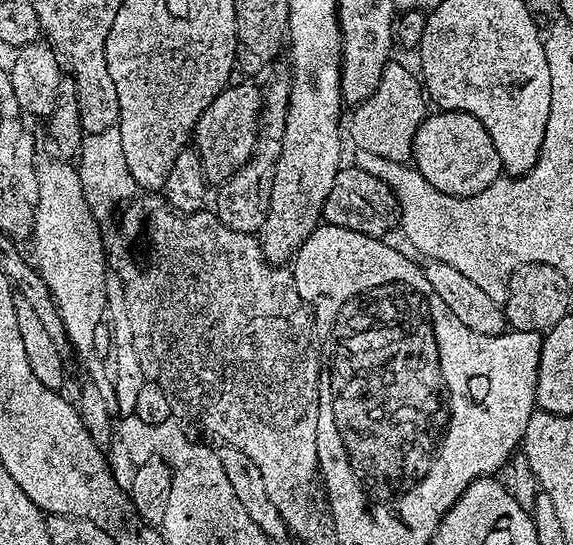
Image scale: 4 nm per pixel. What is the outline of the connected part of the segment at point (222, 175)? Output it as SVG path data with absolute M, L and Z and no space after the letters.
M229 83L227 87L206 106L198 118L194 131L194 147L200 153L204 177L209 185L219 186L228 181L254 154L260 140L260 117L264 111L266 96L255 88L255 83Z

